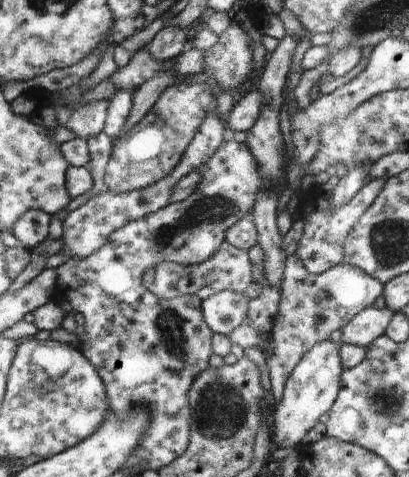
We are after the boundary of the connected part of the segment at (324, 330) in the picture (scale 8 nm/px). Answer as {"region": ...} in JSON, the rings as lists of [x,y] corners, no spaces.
{"region":[[[296,253],[286,256],[281,282],[281,302],[270,330],[270,339],[262,350],[271,381],[271,394],[281,401],[285,384],[303,354],[317,342],[330,339],[331,333],[343,329],[361,310],[374,306],[384,292],[384,285],[357,266],[339,264],[322,274],[309,273]]]}

